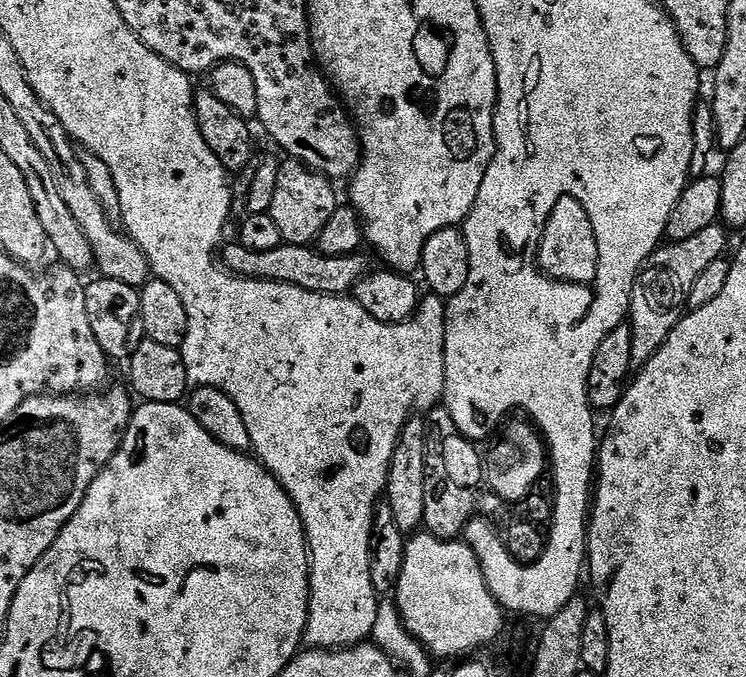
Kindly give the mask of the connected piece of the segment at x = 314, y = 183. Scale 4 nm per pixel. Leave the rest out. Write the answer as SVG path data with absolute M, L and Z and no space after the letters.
M285 159L278 170L278 186L268 215L274 218L285 244L311 245L330 222L330 214L338 206L333 181L307 168L301 160Z

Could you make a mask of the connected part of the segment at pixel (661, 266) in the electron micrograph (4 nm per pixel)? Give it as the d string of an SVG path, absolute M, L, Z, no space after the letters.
M719 223L711 224L706 226L706 230L694 234L694 238L665 243L652 253L650 263L641 271L632 291L630 323L633 365L643 366L666 342L680 317L685 315L690 289L694 287L698 274L702 274L710 262L721 259L727 253L724 252L728 248L727 234Z

